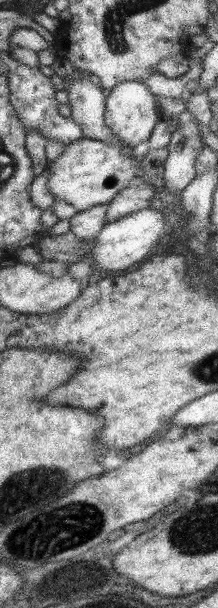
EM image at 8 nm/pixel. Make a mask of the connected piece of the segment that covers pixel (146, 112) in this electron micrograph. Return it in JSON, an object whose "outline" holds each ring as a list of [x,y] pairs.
{"outline":[[[120,82],[106,96],[103,113],[104,123],[116,137],[125,143],[126,147],[132,148],[139,143],[146,142],[156,119],[158,119],[158,115],[156,115],[155,97],[142,82]]]}

